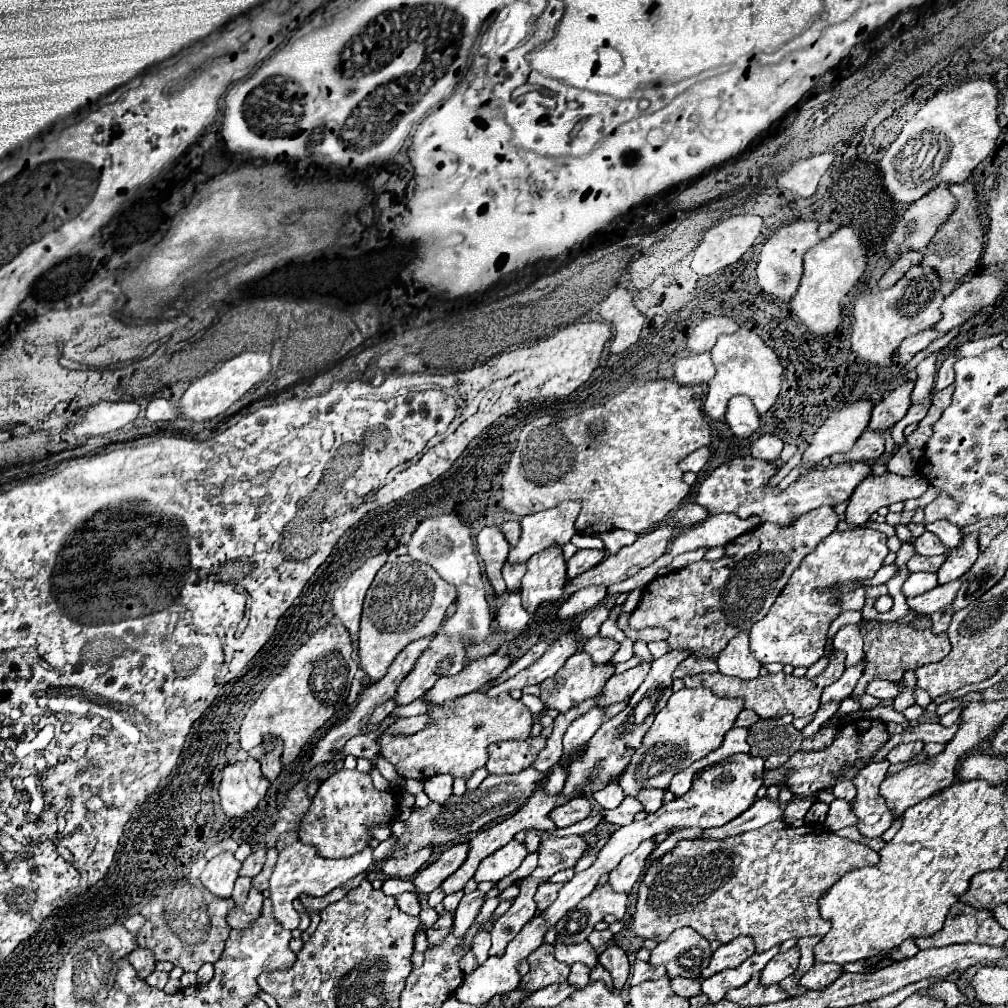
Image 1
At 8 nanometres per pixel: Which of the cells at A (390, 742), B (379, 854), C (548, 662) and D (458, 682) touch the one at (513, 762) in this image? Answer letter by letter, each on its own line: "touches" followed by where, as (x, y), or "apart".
A: touches (501, 741)
B: touches (510, 773)
C: apart
D: apart

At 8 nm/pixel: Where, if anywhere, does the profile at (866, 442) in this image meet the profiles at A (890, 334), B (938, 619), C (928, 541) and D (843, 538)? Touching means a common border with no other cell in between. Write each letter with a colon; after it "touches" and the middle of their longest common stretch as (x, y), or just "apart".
A: apart
B: apart
C: apart
D: apart

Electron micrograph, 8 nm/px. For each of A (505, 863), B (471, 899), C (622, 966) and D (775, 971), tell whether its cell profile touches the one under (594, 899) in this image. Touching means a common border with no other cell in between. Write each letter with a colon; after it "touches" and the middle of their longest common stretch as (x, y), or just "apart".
A: apart
B: apart
C: apart
D: apart

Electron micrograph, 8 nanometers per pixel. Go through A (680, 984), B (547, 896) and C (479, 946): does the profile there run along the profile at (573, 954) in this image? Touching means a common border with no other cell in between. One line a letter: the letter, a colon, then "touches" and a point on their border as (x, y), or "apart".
A: apart
B: apart
C: apart

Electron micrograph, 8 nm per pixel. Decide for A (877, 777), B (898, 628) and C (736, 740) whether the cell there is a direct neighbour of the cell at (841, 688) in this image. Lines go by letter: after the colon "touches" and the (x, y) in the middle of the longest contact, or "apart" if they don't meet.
A: apart
B: touches (860, 677)
C: apart

